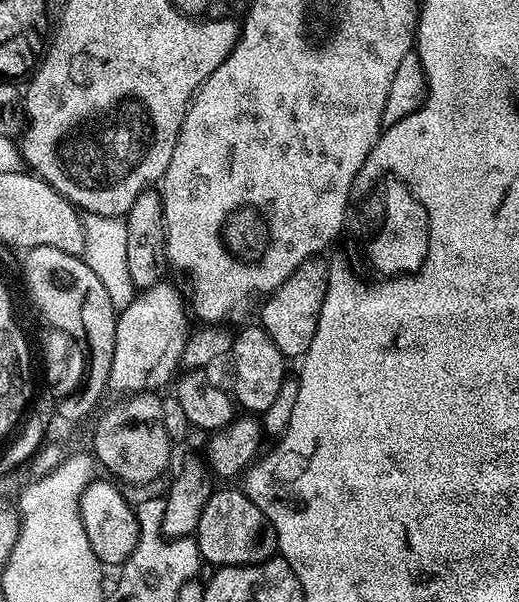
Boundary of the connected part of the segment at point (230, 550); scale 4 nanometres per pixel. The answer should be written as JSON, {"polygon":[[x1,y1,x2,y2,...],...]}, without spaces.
{"polygon":[[213,490,210,501,206,501,206,509,202,509,202,517,198,520,198,529,194,536,200,550,201,560,205,564,212,563,217,567,241,567,251,563,265,563,277,554,274,525,250,501,243,490]]}

